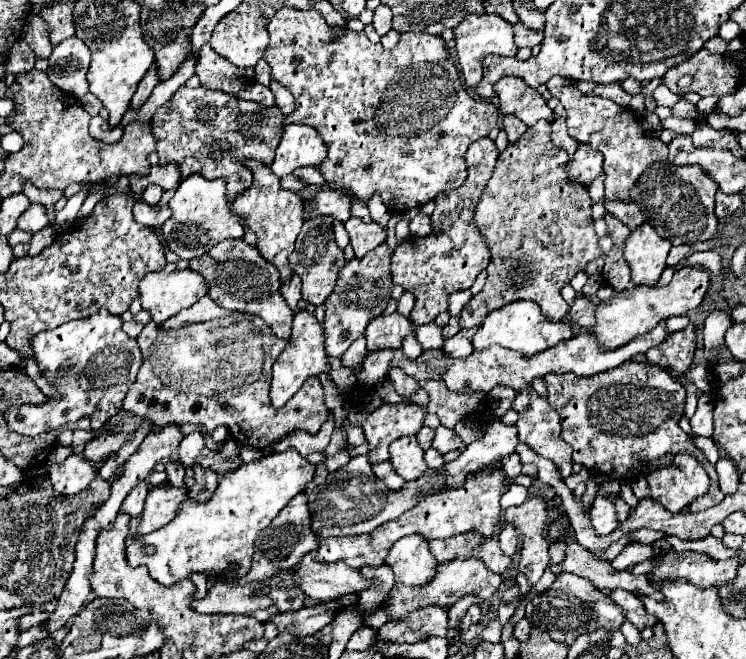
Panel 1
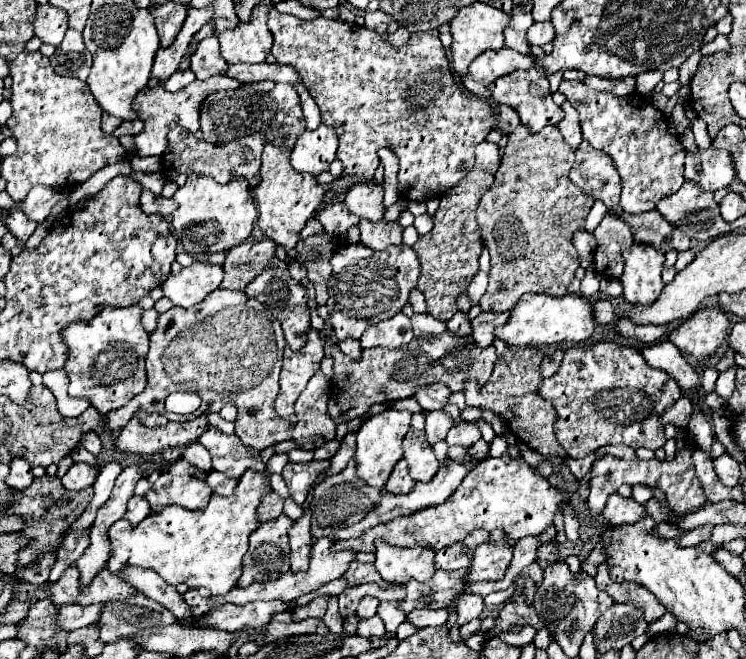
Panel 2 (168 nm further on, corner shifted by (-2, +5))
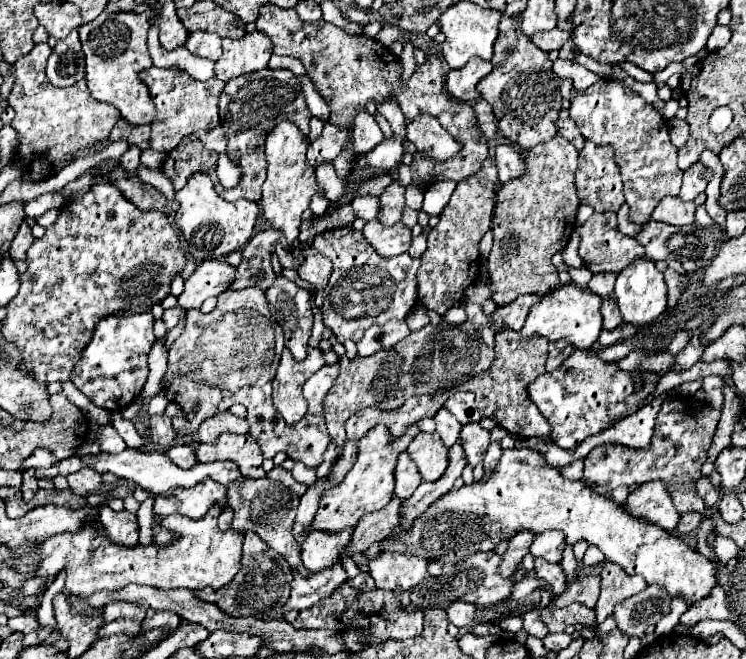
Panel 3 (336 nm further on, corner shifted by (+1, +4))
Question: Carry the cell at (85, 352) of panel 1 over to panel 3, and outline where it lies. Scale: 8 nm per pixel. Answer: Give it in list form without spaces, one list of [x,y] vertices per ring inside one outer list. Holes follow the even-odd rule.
[[[150,310],[142,314],[110,314],[102,318],[70,374],[74,386],[84,392],[96,406],[112,412],[120,412],[132,404],[140,396],[148,378],[146,358],[152,344],[156,342],[152,324],[154,316]]]

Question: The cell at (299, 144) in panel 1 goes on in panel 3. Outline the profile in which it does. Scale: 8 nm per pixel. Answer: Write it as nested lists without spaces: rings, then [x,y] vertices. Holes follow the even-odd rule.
[[[326,122],[322,134],[316,140],[308,140],[308,152],[306,152],[308,164],[316,168],[324,162],[334,160],[340,154],[346,138],[348,138],[348,130],[336,128],[336,126]]]

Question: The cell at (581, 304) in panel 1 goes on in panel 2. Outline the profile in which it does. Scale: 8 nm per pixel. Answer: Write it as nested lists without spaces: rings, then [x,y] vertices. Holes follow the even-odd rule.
[[[599,299],[599,301],[595,301],[595,305],[593,305],[593,311],[595,311],[595,321],[599,323],[599,325],[609,325],[609,323],[613,323],[615,321],[615,307],[613,307],[613,303],[609,301],[609,299]]]

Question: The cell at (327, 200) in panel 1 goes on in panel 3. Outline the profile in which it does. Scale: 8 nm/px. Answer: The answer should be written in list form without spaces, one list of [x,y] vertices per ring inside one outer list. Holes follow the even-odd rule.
[[[392,182],[382,196],[378,198],[380,210],[378,210],[378,222],[384,226],[392,226],[400,222],[402,208],[404,208],[404,188],[398,182]]]

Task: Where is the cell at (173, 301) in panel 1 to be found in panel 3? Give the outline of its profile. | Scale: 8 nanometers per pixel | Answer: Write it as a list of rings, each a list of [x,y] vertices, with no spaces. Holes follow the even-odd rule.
[[[224,258],[204,260],[186,280],[184,292],[178,296],[178,306],[184,310],[200,308],[206,298],[222,294],[232,280],[234,280],[234,268],[226,264]]]

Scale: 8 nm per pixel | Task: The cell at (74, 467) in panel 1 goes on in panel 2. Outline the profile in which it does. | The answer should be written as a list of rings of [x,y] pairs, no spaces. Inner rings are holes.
[[[75,463],[71,465],[71,469],[67,471],[67,475],[61,479],[63,487],[69,491],[81,491],[87,489],[95,483],[95,477],[99,475],[99,469],[85,465],[85,463]]]

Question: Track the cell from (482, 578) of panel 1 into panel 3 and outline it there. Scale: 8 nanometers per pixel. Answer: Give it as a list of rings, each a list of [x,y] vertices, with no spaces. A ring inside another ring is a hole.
[[[522,530],[522,532],[516,532],[516,534],[508,540],[508,548],[506,548],[506,552],[502,554],[502,562],[500,562],[500,566],[498,566],[498,572],[500,572],[504,578],[512,576],[512,572],[514,572],[516,566],[518,566],[518,562],[528,554],[530,540],[532,540],[532,538],[534,538],[532,532]]]

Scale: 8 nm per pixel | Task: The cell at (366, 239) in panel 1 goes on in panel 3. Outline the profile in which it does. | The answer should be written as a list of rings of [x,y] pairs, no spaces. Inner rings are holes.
[[[370,220],[370,222],[366,222],[362,234],[364,234],[366,242],[384,258],[408,252],[410,240],[412,240],[410,228],[404,226],[402,222],[398,222],[390,228],[384,228],[376,220]]]

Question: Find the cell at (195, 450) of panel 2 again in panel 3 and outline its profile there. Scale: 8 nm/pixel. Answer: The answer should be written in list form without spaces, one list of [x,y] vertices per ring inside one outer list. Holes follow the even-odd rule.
[[[176,444],[170,450],[164,450],[164,454],[180,468],[192,468],[192,466],[198,464],[196,450],[190,444]]]

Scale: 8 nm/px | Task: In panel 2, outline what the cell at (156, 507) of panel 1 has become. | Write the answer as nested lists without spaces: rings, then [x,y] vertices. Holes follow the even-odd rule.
[[[163,471],[157,483],[145,493],[145,499],[149,501],[151,513],[157,513],[167,505],[179,505],[191,511],[203,511],[207,507],[211,493],[213,489],[203,479],[191,475],[175,477]]]

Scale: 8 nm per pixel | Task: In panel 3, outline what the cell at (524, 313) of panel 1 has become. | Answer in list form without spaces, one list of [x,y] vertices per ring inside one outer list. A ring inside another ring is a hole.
[[[566,284],[556,288],[552,294],[544,296],[538,304],[534,304],[528,312],[526,324],[522,326],[520,340],[528,340],[530,336],[544,336],[550,342],[566,340],[574,348],[590,348],[602,330],[602,316],[600,316],[600,302],[602,298],[586,288],[578,288],[574,284]]]

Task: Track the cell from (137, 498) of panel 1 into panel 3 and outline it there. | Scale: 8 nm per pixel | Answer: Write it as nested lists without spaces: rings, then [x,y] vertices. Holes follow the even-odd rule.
[[[104,506],[100,520],[106,524],[108,536],[116,544],[134,546],[138,542],[138,522],[136,522],[136,514],[132,514],[128,510],[114,512],[108,506]]]

